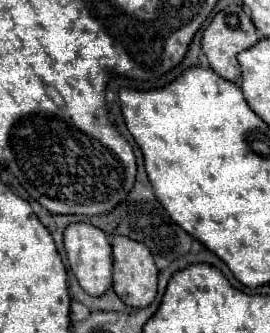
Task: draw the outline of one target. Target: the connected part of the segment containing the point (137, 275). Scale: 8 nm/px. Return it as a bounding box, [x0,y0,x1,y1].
[112,236,156,308]

